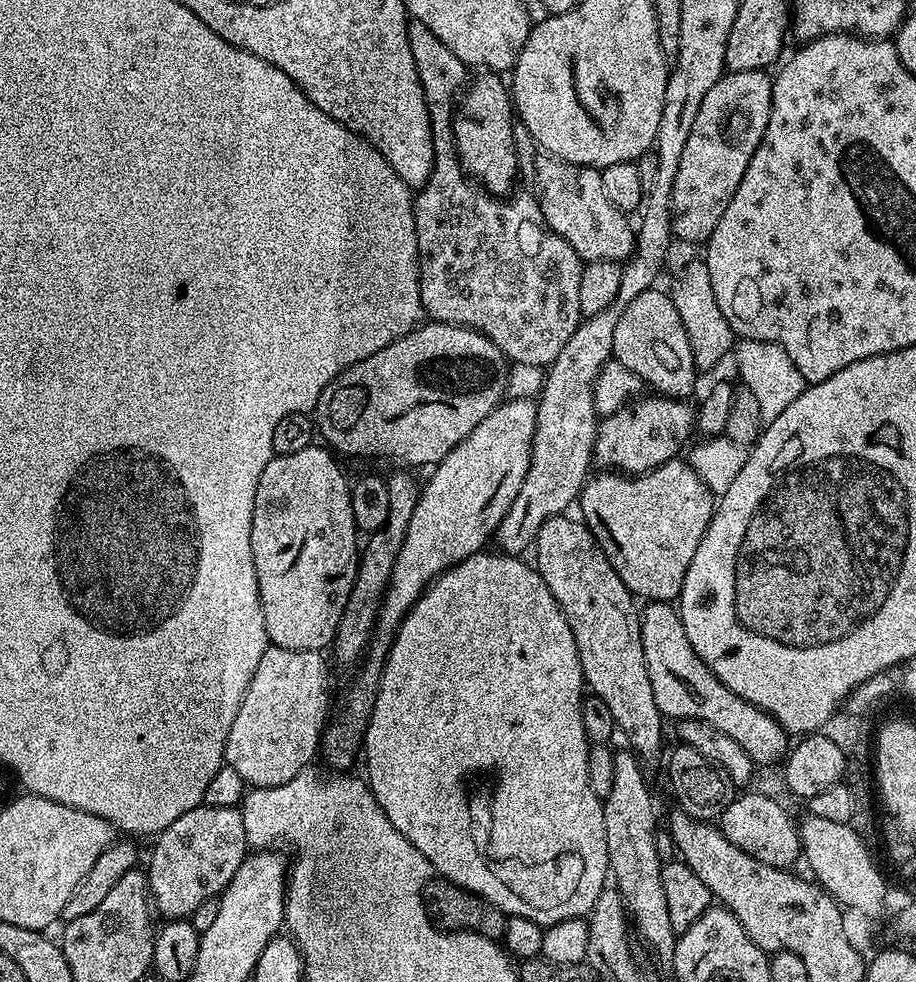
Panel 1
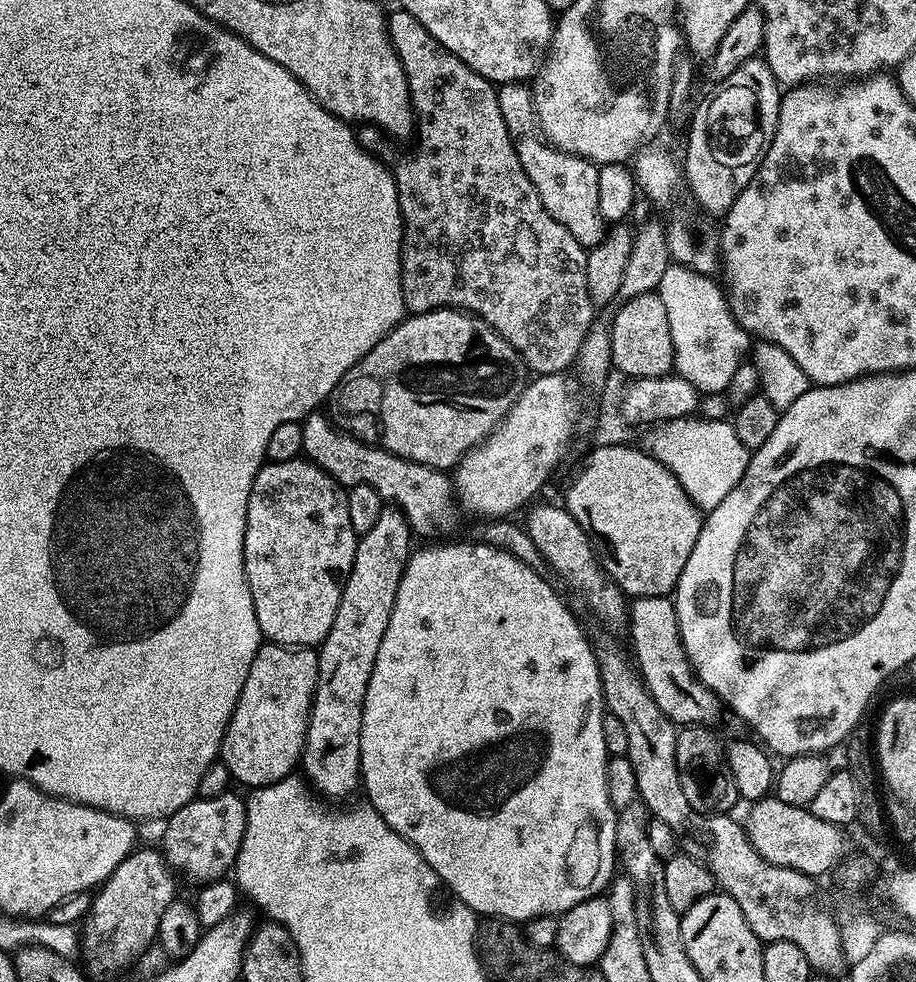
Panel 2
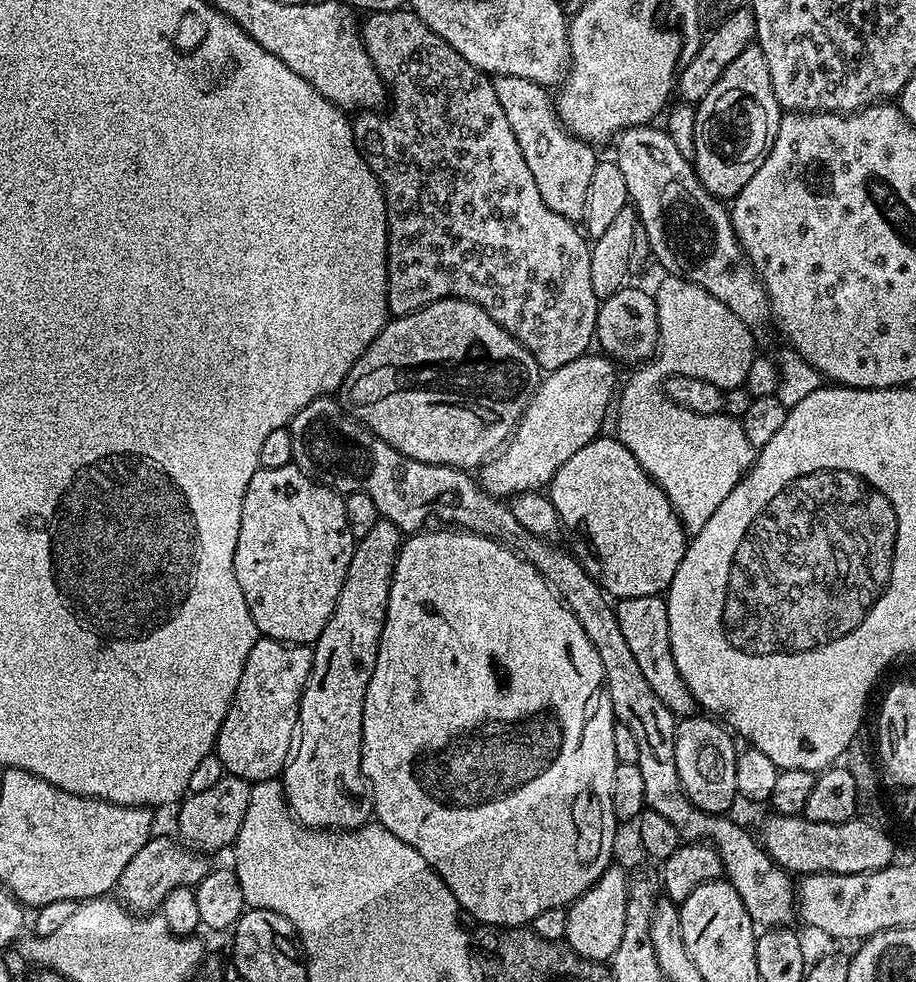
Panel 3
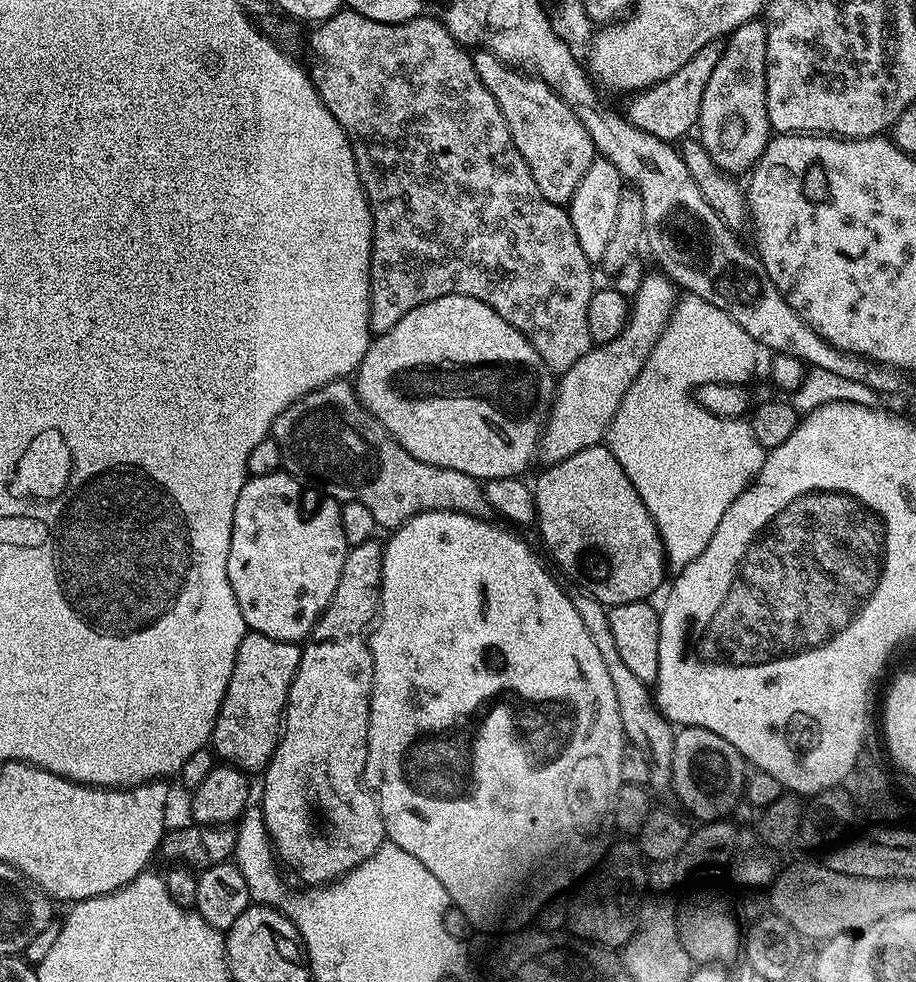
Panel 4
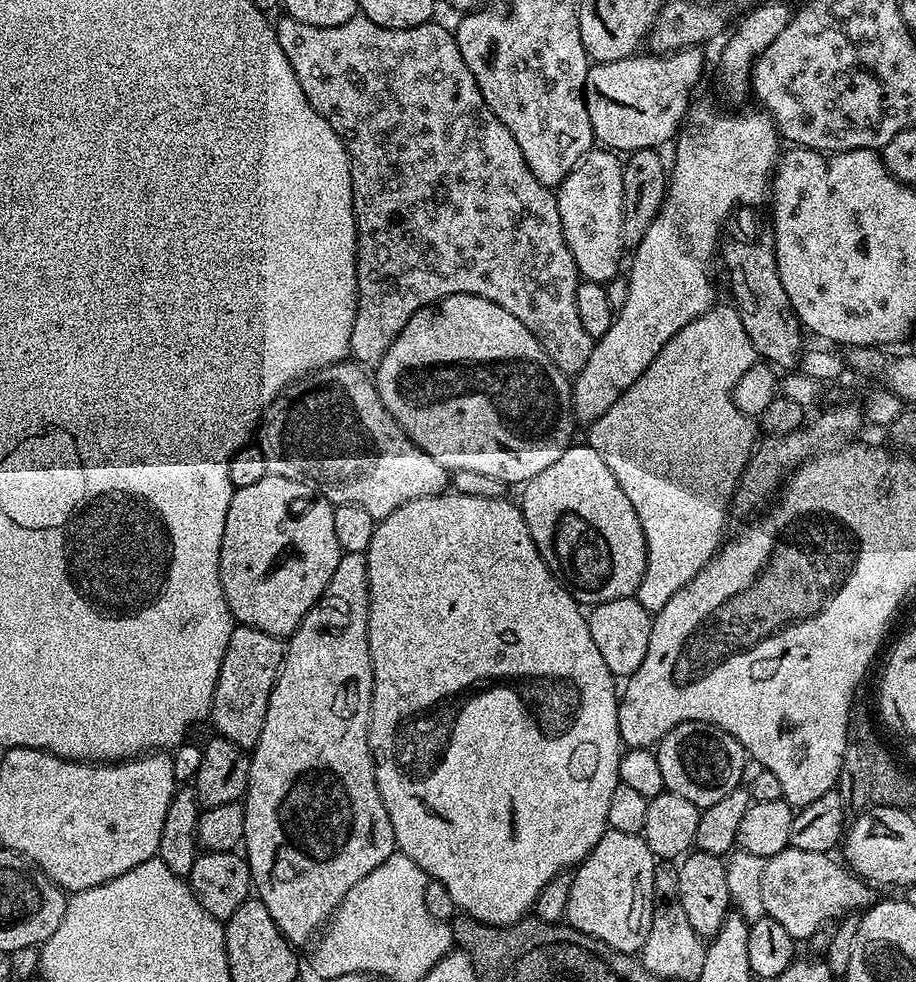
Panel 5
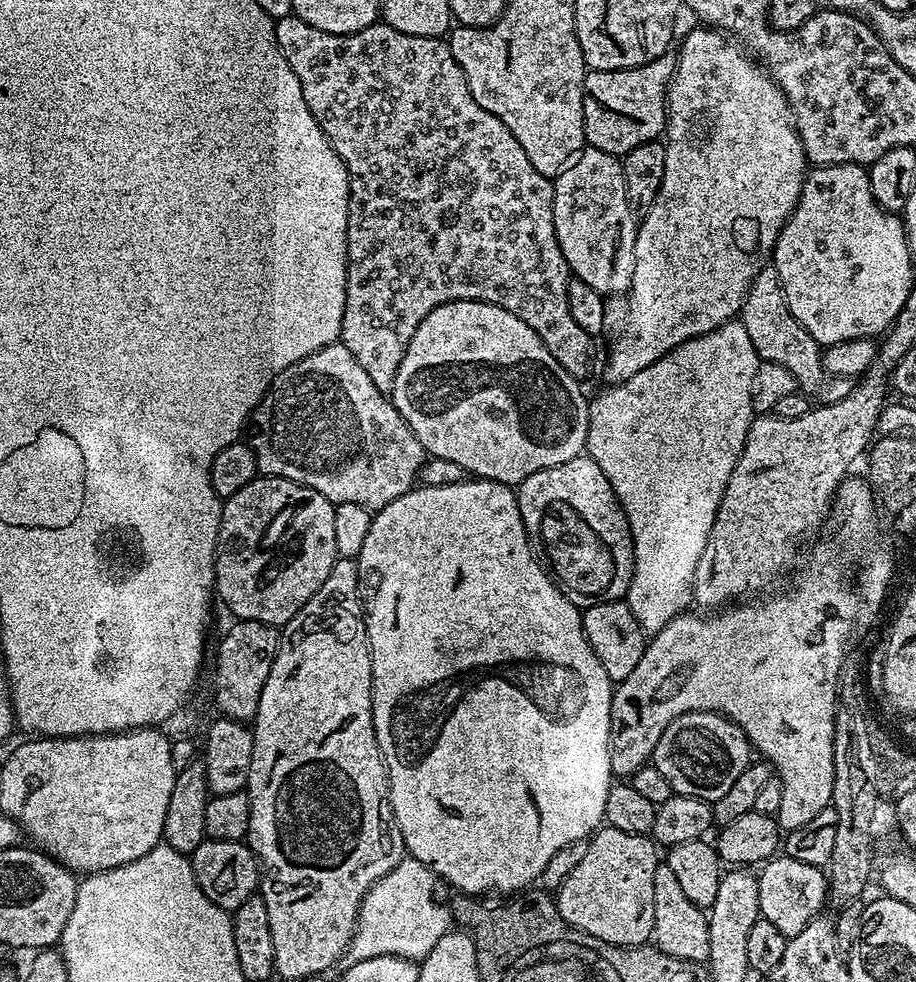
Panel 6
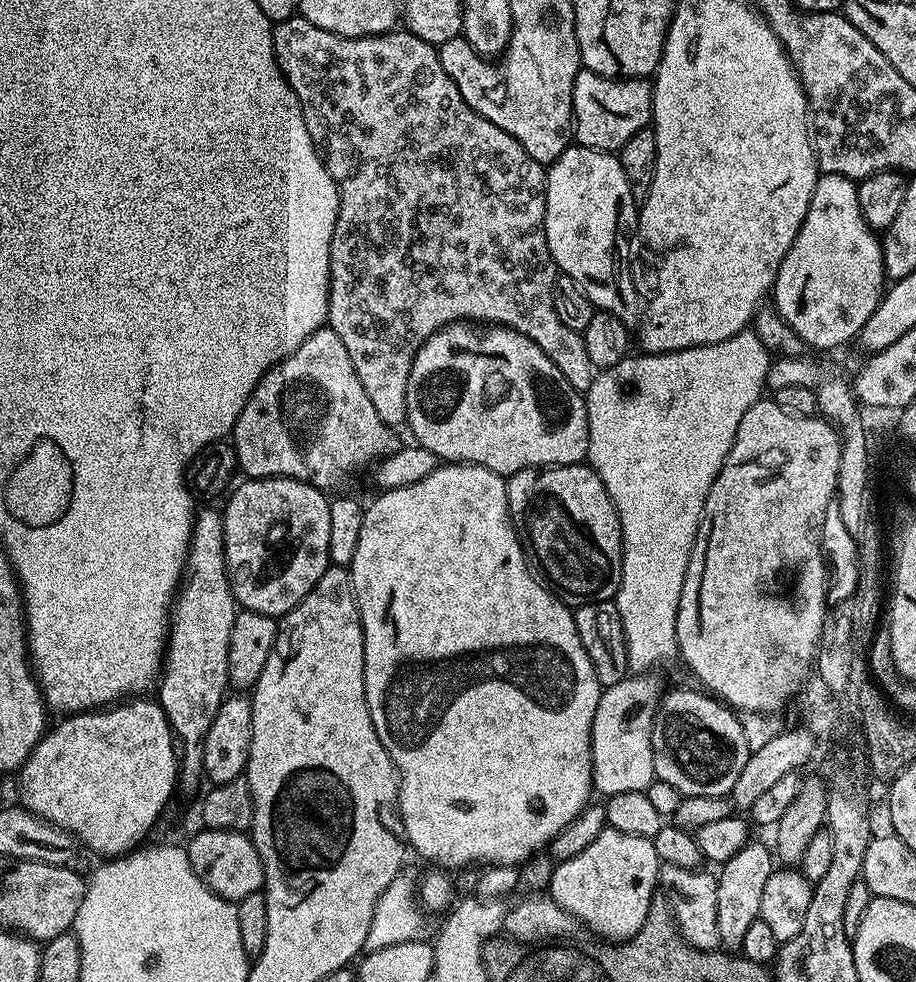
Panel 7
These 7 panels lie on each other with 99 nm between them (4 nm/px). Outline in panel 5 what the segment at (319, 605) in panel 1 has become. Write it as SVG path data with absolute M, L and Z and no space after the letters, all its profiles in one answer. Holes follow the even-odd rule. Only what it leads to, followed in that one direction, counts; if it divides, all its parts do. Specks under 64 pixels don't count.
M264 476L262 482L254 482L250 486L242 486L235 489L230 498L230 510L226 510L226 530L222 530L222 546L220 547L220 581L228 608L232 612L233 621L237 625L245 624L251 628L262 630L271 636L287 638L296 631L296 627L306 618L306 614L320 600L320 595L326 590L330 578L334 578L334 569L338 566L341 558L341 550L338 546L338 538L334 535L334 505L323 498L311 500L310 489L306 484L299 484L290 478Z

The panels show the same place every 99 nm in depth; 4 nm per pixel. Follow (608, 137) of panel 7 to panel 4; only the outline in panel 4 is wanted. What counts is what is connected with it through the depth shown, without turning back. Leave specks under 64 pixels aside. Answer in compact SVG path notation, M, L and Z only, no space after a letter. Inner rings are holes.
M712 40L682 70L674 70L670 78L658 82L652 88L646 88L631 97L628 104L626 117L629 123L638 126L646 134L654 134L656 138L662 138L669 142L679 141L687 137L688 132L700 123L700 107L702 106L702 94L706 90L706 82L710 82L710 74L714 74L714 66L718 66L718 58L722 58L724 44L720 40Z

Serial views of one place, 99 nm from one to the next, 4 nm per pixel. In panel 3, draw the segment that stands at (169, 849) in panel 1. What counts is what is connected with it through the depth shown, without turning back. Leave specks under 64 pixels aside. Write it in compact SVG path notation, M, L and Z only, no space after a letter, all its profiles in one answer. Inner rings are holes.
M226 774L217 784L210 786L210 790L185 795L179 805L180 813L176 816L179 839L189 848L205 854L213 854L219 848L231 849L235 845L238 830L242 830L242 818L246 818L251 789L249 781Z

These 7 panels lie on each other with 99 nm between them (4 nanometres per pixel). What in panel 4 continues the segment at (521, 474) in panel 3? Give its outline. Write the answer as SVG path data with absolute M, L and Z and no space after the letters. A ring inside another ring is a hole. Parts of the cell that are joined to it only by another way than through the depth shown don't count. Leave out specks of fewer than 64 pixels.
M645 275L642 286L631 301L628 325L613 340L595 345L582 354L582 358L578 358L578 362L559 377L554 388L552 410L540 436L538 460L541 465L562 462L570 458L570 454L578 454L578 450L586 450L607 437L610 422L614 414L618 414L618 406L622 406L626 390L630 390L634 378L638 378L642 366L646 366L646 358L650 358L654 342L658 342L676 308L677 285L667 275L659 275Z

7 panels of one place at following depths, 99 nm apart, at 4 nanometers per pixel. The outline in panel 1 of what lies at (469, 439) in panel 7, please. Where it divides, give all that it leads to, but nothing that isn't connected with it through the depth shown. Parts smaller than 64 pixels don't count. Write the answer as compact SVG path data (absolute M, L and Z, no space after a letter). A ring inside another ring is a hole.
M424 322L413 328L411 332L407 332L402 338L395 340L390 346L378 350L373 356L362 358L357 364L350 365L336 375L318 398L314 409L314 424L319 435L320 432L324 435L323 443L337 453L345 452L348 456L389 456L392 460L401 460L404 463L401 465L404 466L412 466L408 464L435 466L442 458L446 458L446 454L450 454L450 450L454 450L454 446L458 446L458 442L468 437L470 430L474 430L474 426L478 426L478 422L482 422L486 414L493 412L505 399L509 371L510 364L502 354L502 350L498 350L498 346L494 346L494 342L490 342L490 338L486 338L482 333L457 324Z

